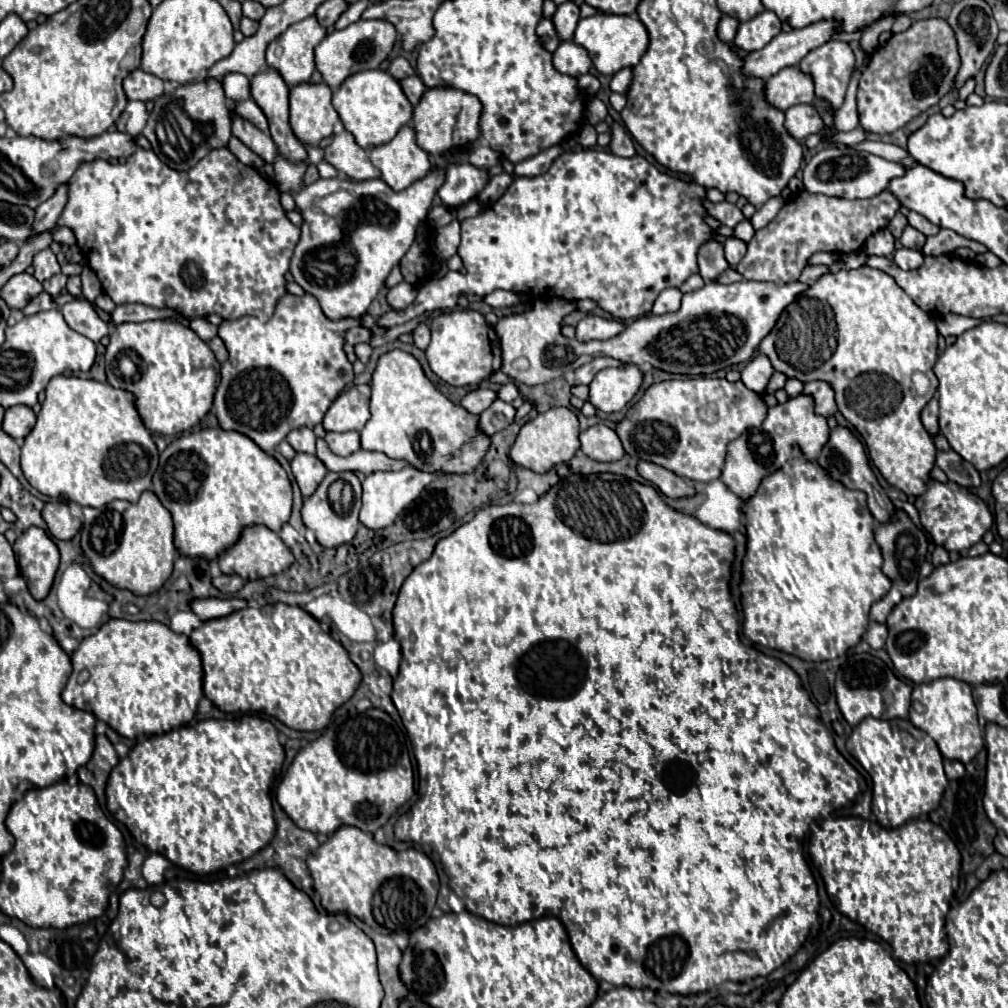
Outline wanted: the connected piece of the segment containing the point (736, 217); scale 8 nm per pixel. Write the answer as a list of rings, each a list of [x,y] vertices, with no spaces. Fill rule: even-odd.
[[[702,200],[702,204],[704,204],[706,212],[708,212],[712,218],[716,218],[720,224],[724,224],[724,226],[734,228],[740,220],[744,220],[740,208],[738,208],[736,204],[726,202],[726,200],[724,200],[724,202],[718,202],[718,204],[714,204],[714,202],[710,202],[710,200]]]

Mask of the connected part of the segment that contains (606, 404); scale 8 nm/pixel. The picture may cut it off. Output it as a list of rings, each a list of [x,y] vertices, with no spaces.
[[[634,364],[600,370],[590,384],[590,402],[610,414],[622,410],[642,386],[642,370]]]

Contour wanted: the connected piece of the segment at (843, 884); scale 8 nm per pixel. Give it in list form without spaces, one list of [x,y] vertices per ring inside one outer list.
[[[828,818],[812,832],[808,852],[826,884],[832,904],[850,920],[884,938],[902,962],[932,962],[948,954],[944,920],[950,910],[950,900],[958,888],[960,852],[942,826],[916,818],[900,828],[879,826],[879,832],[874,834],[870,830],[870,822],[864,818]]]

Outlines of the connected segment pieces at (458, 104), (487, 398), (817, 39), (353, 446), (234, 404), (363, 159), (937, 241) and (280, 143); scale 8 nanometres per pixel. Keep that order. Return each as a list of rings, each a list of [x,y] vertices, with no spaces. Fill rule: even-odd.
[[[432,88],[426,90],[420,104],[414,106],[414,130],[416,142],[422,150],[432,156],[450,154],[454,150],[464,152],[466,146],[472,146],[480,138],[480,116],[482,104],[476,96],[464,94],[454,88]]]
[[[478,388],[470,394],[466,394],[462,398],[462,406],[470,412],[470,414],[482,414],[486,408],[490,408],[490,404],[498,398],[498,394],[494,390],[486,390],[486,388]]]
[[[820,20],[820,22],[814,22],[806,28],[800,28],[800,30],[790,30],[790,32],[780,32],[776,38],[772,38],[770,44],[766,44],[762,50],[756,50],[756,52],[750,52],[746,58],[744,58],[744,66],[742,70],[748,74],[748,76],[756,76],[756,78],[768,78],[768,76],[774,76],[776,72],[780,72],[782,68],[786,66],[796,66],[800,64],[800,60],[814,48],[820,48],[822,44],[830,42],[832,36],[836,32],[842,32],[842,24],[838,20]]]
[[[326,432],[324,436],[328,448],[338,456],[350,456],[352,452],[360,450],[360,436],[358,432]]]
[[[286,294],[272,318],[262,324],[258,318],[238,318],[238,320],[224,320],[218,326],[218,336],[228,348],[228,360],[222,364],[222,380],[214,394],[214,408],[220,420],[220,428],[236,430],[252,438],[264,452],[274,450],[290,430],[308,426],[314,428],[322,422],[324,412],[336,400],[336,396],[352,384],[354,370],[348,362],[342,346],[344,346],[344,332],[358,324],[358,318],[344,318],[332,322],[324,316],[318,300],[312,294],[306,296],[292,296]]]
[[[348,130],[334,134],[332,144],[324,148],[324,160],[332,164],[338,172],[346,174],[350,180],[370,180],[380,178],[378,168],[372,166],[364,148],[360,148]]]
[[[940,230],[936,236],[930,236],[928,242],[924,244],[922,252],[924,252],[924,254],[932,254],[932,256],[940,256],[940,254],[950,254],[950,252],[954,252],[954,250],[960,248],[960,246],[966,246],[966,248],[978,252],[978,254],[986,252],[986,248],[984,248],[982,244],[978,244],[978,242],[974,242],[974,240],[968,240],[968,238],[962,238],[962,236],[958,236],[956,232],[952,232],[952,230]]]
[[[266,68],[252,76],[250,94],[268,118],[270,136],[276,142],[278,152],[290,162],[304,160],[306,150],[290,128],[288,116],[290,88],[288,84],[284,84],[284,80],[280,80],[280,72],[272,72],[272,68]]]

